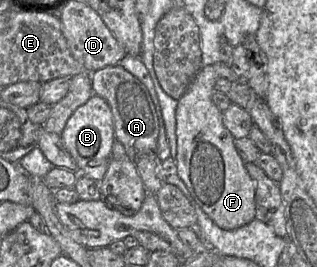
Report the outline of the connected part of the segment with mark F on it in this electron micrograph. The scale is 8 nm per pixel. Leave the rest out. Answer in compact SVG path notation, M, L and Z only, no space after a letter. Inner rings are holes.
M222 61L203 66L197 73L186 92L178 100L176 108L177 156L176 166L178 175L187 186L193 200L210 219L221 229L235 230L247 225L255 219L255 181L249 175L245 163L234 145L234 137L223 124L221 112L212 100L215 92L214 85L219 78L227 78L232 83L247 83Z

